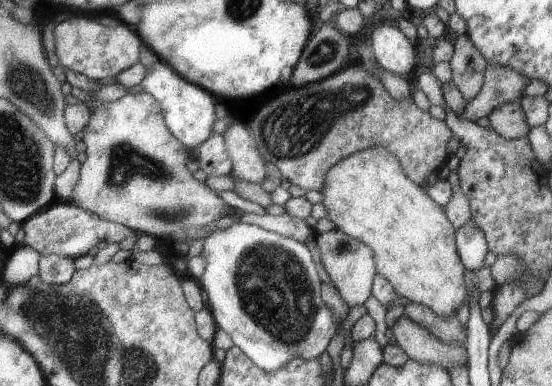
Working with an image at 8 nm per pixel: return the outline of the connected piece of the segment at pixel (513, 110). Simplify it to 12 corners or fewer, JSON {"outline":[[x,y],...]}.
{"outline":[[519,100],[488,117],[499,138],[519,139],[532,130]]}

